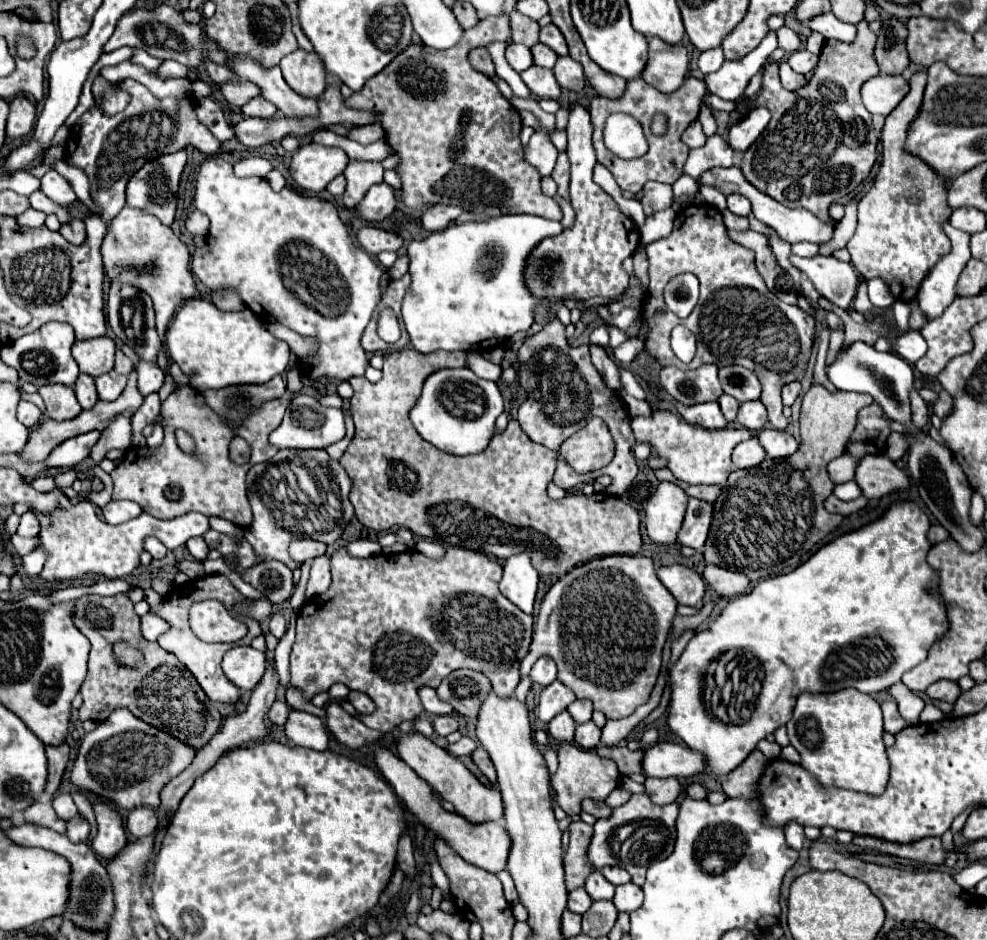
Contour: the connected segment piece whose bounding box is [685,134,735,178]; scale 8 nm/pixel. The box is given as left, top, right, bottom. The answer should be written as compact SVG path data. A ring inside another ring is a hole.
M719 136L707 138L705 146L699 150L691 150L687 164L685 164L685 174L691 178L699 178L703 172L715 168L715 166L733 166L733 148Z

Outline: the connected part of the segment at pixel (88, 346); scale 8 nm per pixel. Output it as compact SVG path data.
M107 336L75 342L73 358L79 364L79 370L83 374L89 374L89 376L97 378L97 376L113 370L115 342Z

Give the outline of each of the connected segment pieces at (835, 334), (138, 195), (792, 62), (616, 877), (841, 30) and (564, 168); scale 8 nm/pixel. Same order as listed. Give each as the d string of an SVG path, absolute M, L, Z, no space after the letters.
M833 330L831 332L831 344L829 344L825 366L829 366L829 362L833 362L833 354L841 348L841 344L843 344L843 330Z
M185 150L161 156L153 162L147 162L131 180L126 187L126 204L145 210L149 214L155 214L165 226L169 226L175 218L175 206L177 206L177 188L179 188L179 176L183 172L183 166L187 162Z
M797 50L797 52L793 52L791 56L789 56L789 66L795 70L795 72L799 72L799 74L809 74L815 66L817 66L817 62L819 62L819 56L817 54L811 54L811 52L807 52L807 50Z
M603 866L601 868L601 874L611 882L611 884L615 884L615 886L619 886L619 884L627 884L631 878L629 878L629 874L623 870L623 868L611 868L611 866Z
M833 12L829 14L819 14L817 18L811 18L809 22L799 22L801 26L807 26L813 32L823 34L827 40L837 38L841 42L853 42L855 40L855 26L853 24L845 24L841 20L835 18Z
M565 152L559 154L557 166L555 166L555 170L553 170L551 176L555 178L555 182L557 182L557 186L559 186L559 192L557 192L557 194L559 194L561 198L569 200L569 160L567 160L567 154L565 154Z

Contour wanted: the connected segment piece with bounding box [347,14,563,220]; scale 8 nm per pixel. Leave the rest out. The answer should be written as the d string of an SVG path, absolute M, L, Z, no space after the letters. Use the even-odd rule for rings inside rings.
M497 16L497 18L487 18L483 22L479 22L477 26L465 30L463 34L463 40L461 44L449 48L449 50L433 50L429 46L415 46L411 44L407 50L403 50L385 70L381 70L381 74L369 78L369 82L359 90L355 92L351 98L347 98L347 106L349 108L357 108L357 110L375 110L375 112L381 112L379 114L379 122L383 122L383 128L385 128L385 138L389 142L389 146L395 150L395 154L401 156L401 164L397 168L397 174L401 176L401 182L403 182L403 202L407 206L423 206L423 204L457 204L457 206L463 206L467 212L473 212L473 214L483 214L483 216L505 216L505 214L535 214L535 216L543 216L543 218L549 218L549 220L561 220L563 218L563 212L559 208L559 204L545 196L541 192L541 186L539 186L539 180L541 176L537 174L537 170L533 166L529 166L525 160L523 160L523 146L521 146L521 140L519 140L519 132L521 132L521 118L519 118L519 112L513 110L513 106L501 98L501 92L497 90L495 82L477 72L471 64L469 64L469 52L473 48L486 47L493 40L495 42L509 42L511 39L511 26L509 26L509 16Z

